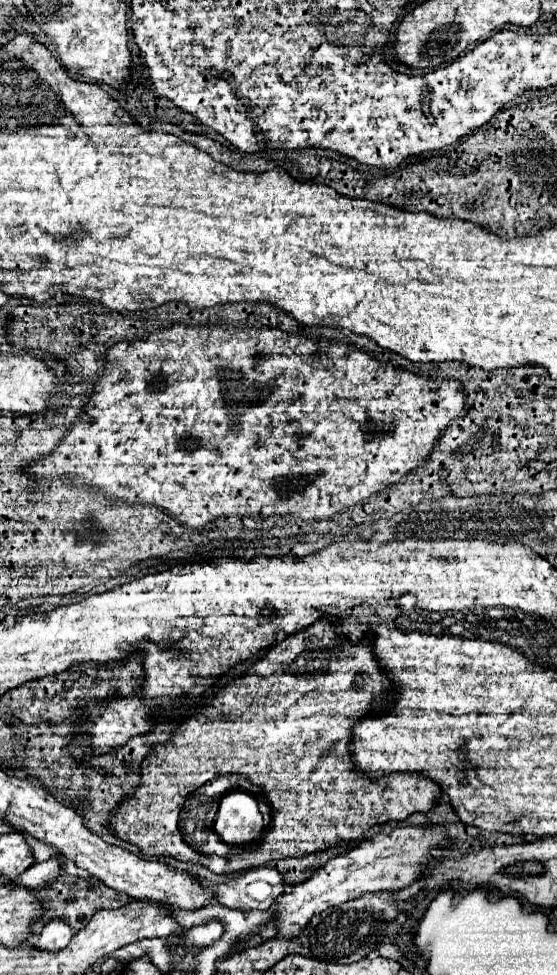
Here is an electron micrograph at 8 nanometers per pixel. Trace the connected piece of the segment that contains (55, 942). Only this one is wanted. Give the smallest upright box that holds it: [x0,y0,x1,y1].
[35,917,73,951]

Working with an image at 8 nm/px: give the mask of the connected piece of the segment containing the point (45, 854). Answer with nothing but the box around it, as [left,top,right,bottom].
[25,835,59,861]

